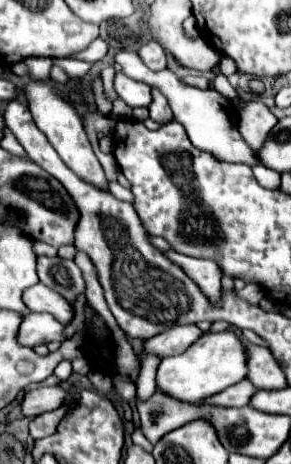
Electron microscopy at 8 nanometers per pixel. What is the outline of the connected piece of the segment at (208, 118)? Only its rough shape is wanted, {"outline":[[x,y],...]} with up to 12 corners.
{"outline":[[133,50],[121,72],[157,86],[195,148],[221,162],[257,166],[231,100],[215,88],[153,72]]}

